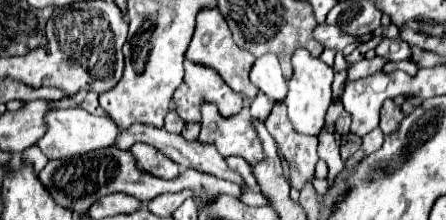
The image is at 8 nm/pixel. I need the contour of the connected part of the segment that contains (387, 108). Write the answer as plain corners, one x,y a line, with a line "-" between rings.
386,100
382,104
382,110
380,110
380,128
382,128
384,134
392,134
398,128
398,124
402,122
402,118
404,118
404,114
402,114
400,106
394,104
394,100

